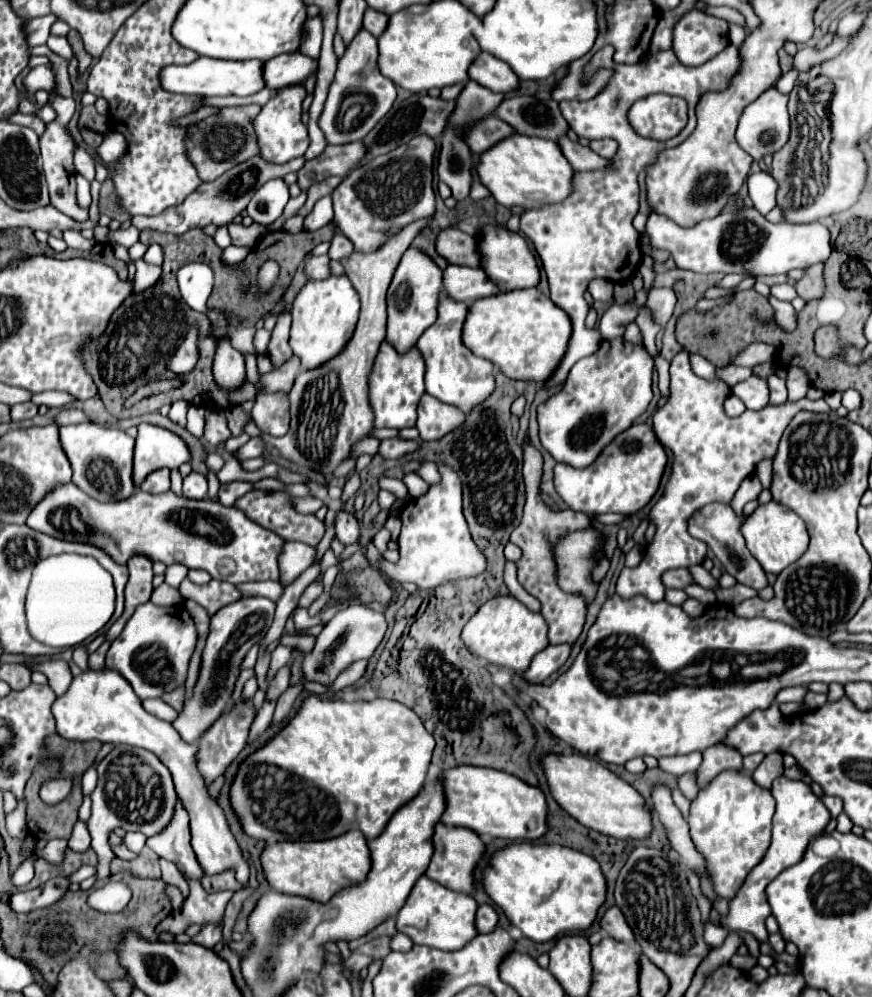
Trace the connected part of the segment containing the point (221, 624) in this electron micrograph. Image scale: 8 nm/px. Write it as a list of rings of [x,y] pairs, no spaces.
[[[244,597],[236,603],[222,607],[210,617],[210,633],[202,651],[202,663],[192,697],[184,703],[178,717],[172,721],[184,743],[196,743],[204,731],[224,713],[232,703],[232,691],[240,675],[240,665],[252,645],[256,645],[272,625],[276,603],[264,597]]]

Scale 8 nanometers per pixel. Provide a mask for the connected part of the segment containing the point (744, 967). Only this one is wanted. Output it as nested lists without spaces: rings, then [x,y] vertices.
[[[735,954],[730,959],[730,964],[741,971],[749,972],[754,966],[757,965],[757,958],[753,957],[752,955],[739,955]]]

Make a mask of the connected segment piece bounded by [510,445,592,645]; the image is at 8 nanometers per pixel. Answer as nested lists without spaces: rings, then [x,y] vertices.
[[[526,445],[526,449],[524,449],[526,505],[524,505],[524,517],[522,517],[520,525],[512,531],[510,541],[522,549],[522,559],[516,563],[518,565],[518,581],[530,595],[534,595],[540,601],[540,605],[542,605],[540,615],[546,619],[546,623],[550,627],[550,631],[548,631],[550,643],[552,645],[558,645],[558,643],[574,645],[582,633],[588,603],[582,595],[566,593],[558,587],[558,583],[556,583],[558,567],[556,567],[556,557],[554,557],[552,547],[562,535],[566,535],[570,531],[582,531],[582,529],[592,527],[592,521],[584,513],[552,511],[548,505],[544,505],[544,501],[538,493],[540,475],[542,475],[542,457],[532,445]]]

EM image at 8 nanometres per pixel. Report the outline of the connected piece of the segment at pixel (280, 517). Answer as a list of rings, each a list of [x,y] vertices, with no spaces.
[[[248,491],[234,503],[240,511],[244,511],[252,521],[262,525],[264,529],[274,531],[284,541],[302,541],[306,545],[316,547],[324,535],[324,523],[318,521],[314,515],[300,515],[294,511],[290,497],[286,493],[266,493],[266,491]]]

